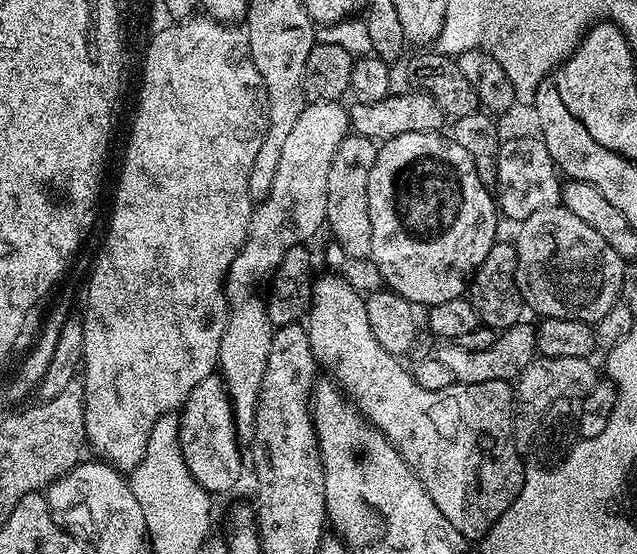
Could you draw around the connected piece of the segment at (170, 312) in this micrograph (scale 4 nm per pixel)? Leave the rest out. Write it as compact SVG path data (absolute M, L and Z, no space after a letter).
M191 17L181 21L171 22L171 27L166 27L163 31L158 31L149 36L146 48L146 68L142 71L142 96L138 99L138 112L134 115L134 128L130 131L130 144L126 147L126 160L122 163L122 176L118 179L118 188L114 191L114 212L110 215L110 228L106 231L106 244L102 247L102 256L94 263L94 272L90 275L90 280L86 283L86 315L83 316L83 331L84 331L84 351L81 366L86 371L86 379L84 378L84 394L86 397L86 412L84 413L84 421L86 422L86 437L89 446L94 447L95 456L101 457L105 462L112 467L117 467L123 473L130 473L138 462L145 455L145 446L148 445L149 434L152 433L152 427L156 424L157 419L167 411L177 412L183 406L189 393L192 392L194 386L199 385L200 381L209 375L215 374L218 367L218 354L220 353L220 341L226 332L226 274L232 265L232 261L237 257L239 249L244 245L244 241L248 237L248 225L250 224L250 214L255 209L255 204L248 193L248 173L252 173L252 161L256 161L256 153L260 153L260 145L266 136L266 126L268 125L268 93L264 89L264 81L260 77L260 69L256 69L256 65L250 56L250 45L248 35L245 30L239 29L237 26L222 23L218 19L209 17Z

